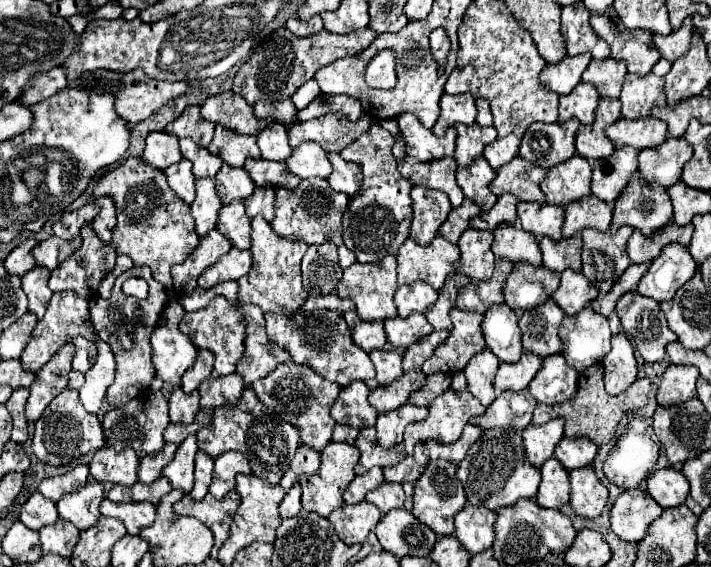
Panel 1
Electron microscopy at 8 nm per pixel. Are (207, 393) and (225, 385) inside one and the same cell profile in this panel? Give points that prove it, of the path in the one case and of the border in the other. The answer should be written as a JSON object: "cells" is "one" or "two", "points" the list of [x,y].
{"cells":"one","points":[[208,393],[219,381]]}

